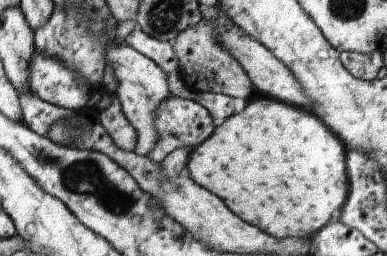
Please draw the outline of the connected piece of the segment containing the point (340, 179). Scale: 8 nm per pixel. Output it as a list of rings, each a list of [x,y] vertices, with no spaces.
[[[265,97],[252,98],[245,108],[231,115],[201,145],[194,147],[186,165],[189,177],[218,195],[243,221],[265,233],[281,237],[305,237],[327,225],[346,202],[349,193],[345,167],[347,149],[312,111]]]

